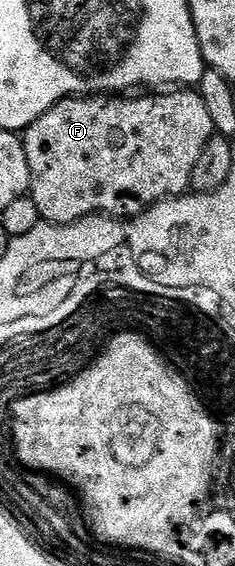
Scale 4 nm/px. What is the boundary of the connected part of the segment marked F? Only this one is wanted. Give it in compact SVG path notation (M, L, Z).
M169 89L164 93L145 93L142 99L137 97L110 97L95 95L92 97L74 97L59 101L43 117L39 117L23 132L25 148L27 149L27 165L31 165L31 185L29 198L35 201L42 220L46 223L74 223L86 219L89 215L108 215L114 219L134 219L143 214L164 199L176 199L184 195L191 188L191 173L203 154L203 145L207 145L209 138L215 134L211 125L211 116L207 113L207 105L203 105L203 97L193 89Z

